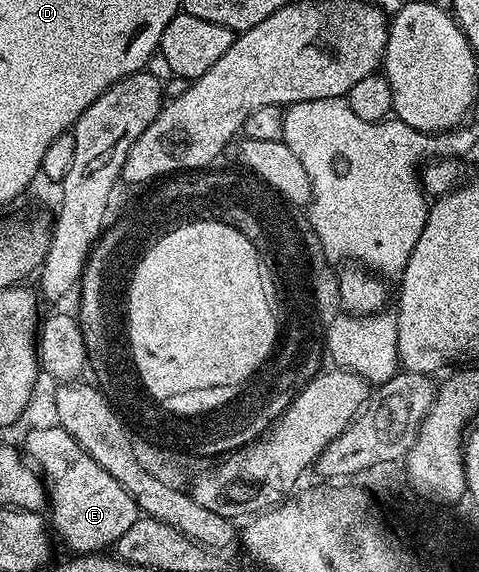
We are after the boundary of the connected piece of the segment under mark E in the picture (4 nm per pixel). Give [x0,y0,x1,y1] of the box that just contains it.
[24,423,140,555]

